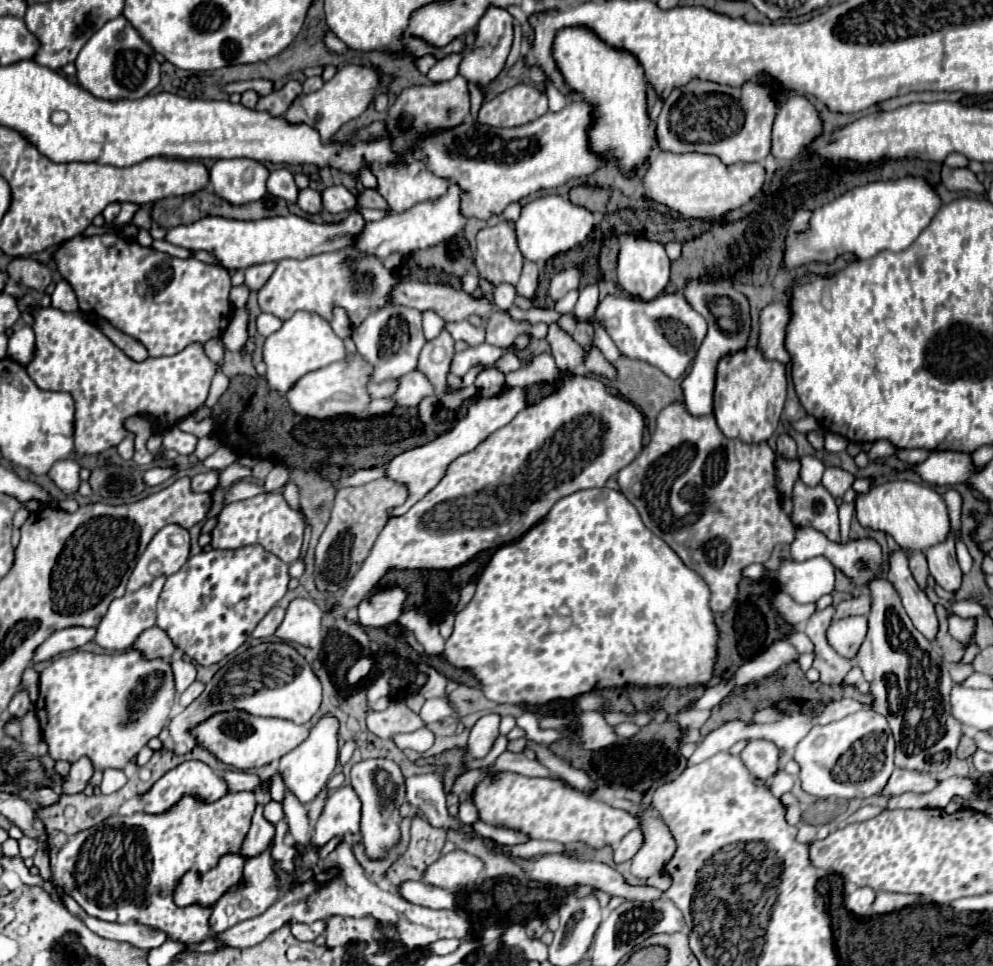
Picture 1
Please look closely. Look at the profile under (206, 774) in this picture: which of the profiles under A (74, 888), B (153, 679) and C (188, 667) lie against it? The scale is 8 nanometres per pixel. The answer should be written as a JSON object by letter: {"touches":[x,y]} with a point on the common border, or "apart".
{"A":{"touches":[186,796]},"B":"apart","C":"apart"}

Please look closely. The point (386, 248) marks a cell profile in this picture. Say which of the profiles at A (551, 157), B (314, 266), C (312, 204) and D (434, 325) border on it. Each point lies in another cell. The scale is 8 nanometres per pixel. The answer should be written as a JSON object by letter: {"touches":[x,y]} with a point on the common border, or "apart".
{"A":{"touches":[461,200]},"B":{"touches":[368,253]},"C":"apart","D":"apart"}

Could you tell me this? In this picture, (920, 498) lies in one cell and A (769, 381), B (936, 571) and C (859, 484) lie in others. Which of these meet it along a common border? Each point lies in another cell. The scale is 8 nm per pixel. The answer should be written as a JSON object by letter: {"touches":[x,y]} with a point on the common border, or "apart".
{"A":"apart","B":{"touches":[934,544]},"C":{"touches":[866,492]}}

